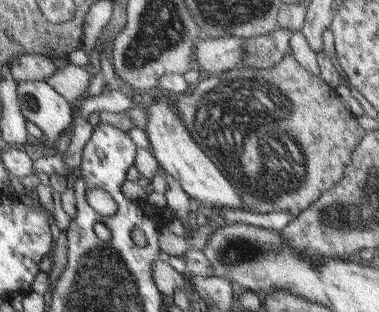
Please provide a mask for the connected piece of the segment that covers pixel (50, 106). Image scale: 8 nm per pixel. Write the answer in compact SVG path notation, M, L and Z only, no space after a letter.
M19 80L16 92L24 120L36 125L46 138L55 141L55 135L59 135L61 131L65 131L71 125L71 105L47 82Z

